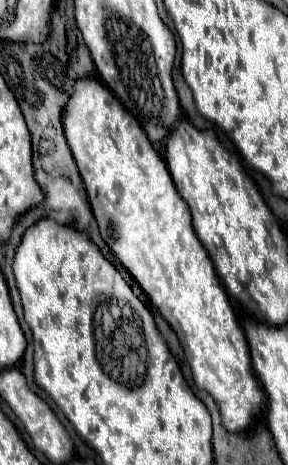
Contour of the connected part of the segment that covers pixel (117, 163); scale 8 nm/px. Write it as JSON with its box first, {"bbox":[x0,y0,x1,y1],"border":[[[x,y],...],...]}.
{"bbox":[62,78,266,430],"border":[[[78,78],[74,94],[70,96],[70,102],[66,102],[62,124],[102,238],[176,332],[192,368],[196,386],[204,388],[216,400],[226,430],[246,430],[266,404],[266,396],[254,376],[248,342],[230,306],[226,288],[218,280],[210,256],[194,234],[190,210],[178,196],[165,161],[146,138],[140,122],[118,102],[118,98],[114,98],[114,94],[110,94],[110,90],[106,90],[106,84],[98,78]]]}

